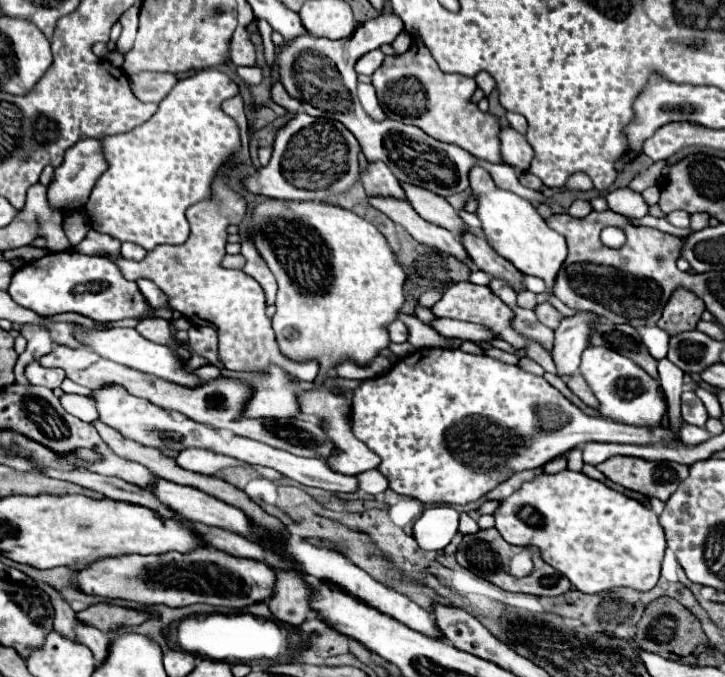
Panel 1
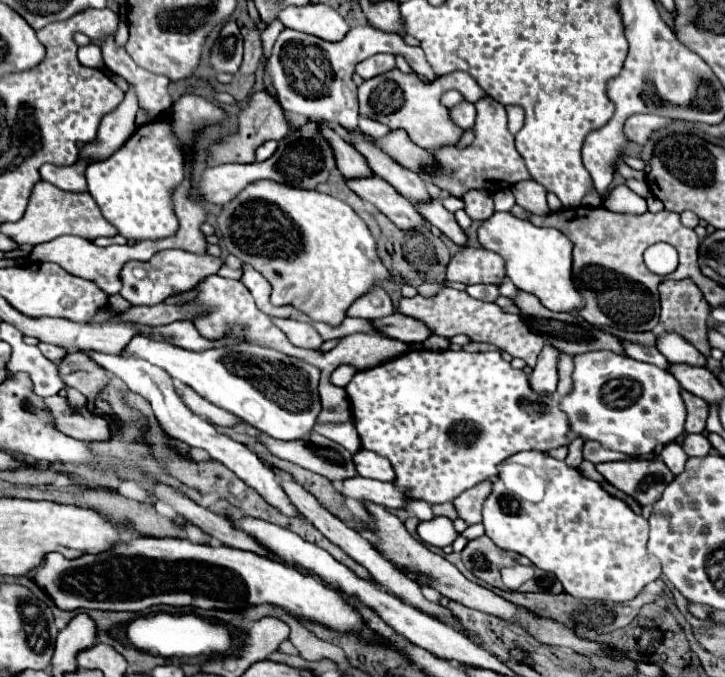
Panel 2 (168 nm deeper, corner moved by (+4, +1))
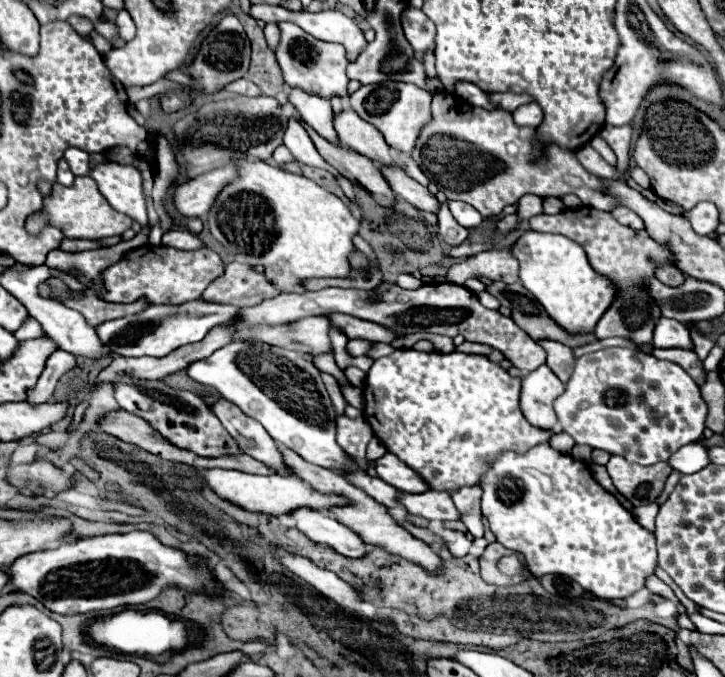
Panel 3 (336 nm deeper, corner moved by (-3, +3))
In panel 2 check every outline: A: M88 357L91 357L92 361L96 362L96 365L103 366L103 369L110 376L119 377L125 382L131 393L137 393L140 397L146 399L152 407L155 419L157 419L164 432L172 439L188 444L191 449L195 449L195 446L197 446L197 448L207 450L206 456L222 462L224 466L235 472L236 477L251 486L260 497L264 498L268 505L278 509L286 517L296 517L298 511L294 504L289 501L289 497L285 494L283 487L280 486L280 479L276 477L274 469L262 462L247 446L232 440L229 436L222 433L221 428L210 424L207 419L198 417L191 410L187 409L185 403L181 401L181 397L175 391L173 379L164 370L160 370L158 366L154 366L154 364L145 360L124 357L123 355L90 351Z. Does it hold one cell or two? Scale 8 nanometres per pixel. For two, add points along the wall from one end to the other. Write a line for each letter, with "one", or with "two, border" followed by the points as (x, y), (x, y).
A: one

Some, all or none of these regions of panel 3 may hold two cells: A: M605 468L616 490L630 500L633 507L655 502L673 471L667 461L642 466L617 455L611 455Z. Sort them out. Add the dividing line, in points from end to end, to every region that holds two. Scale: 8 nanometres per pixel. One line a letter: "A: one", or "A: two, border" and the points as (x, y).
A: one

